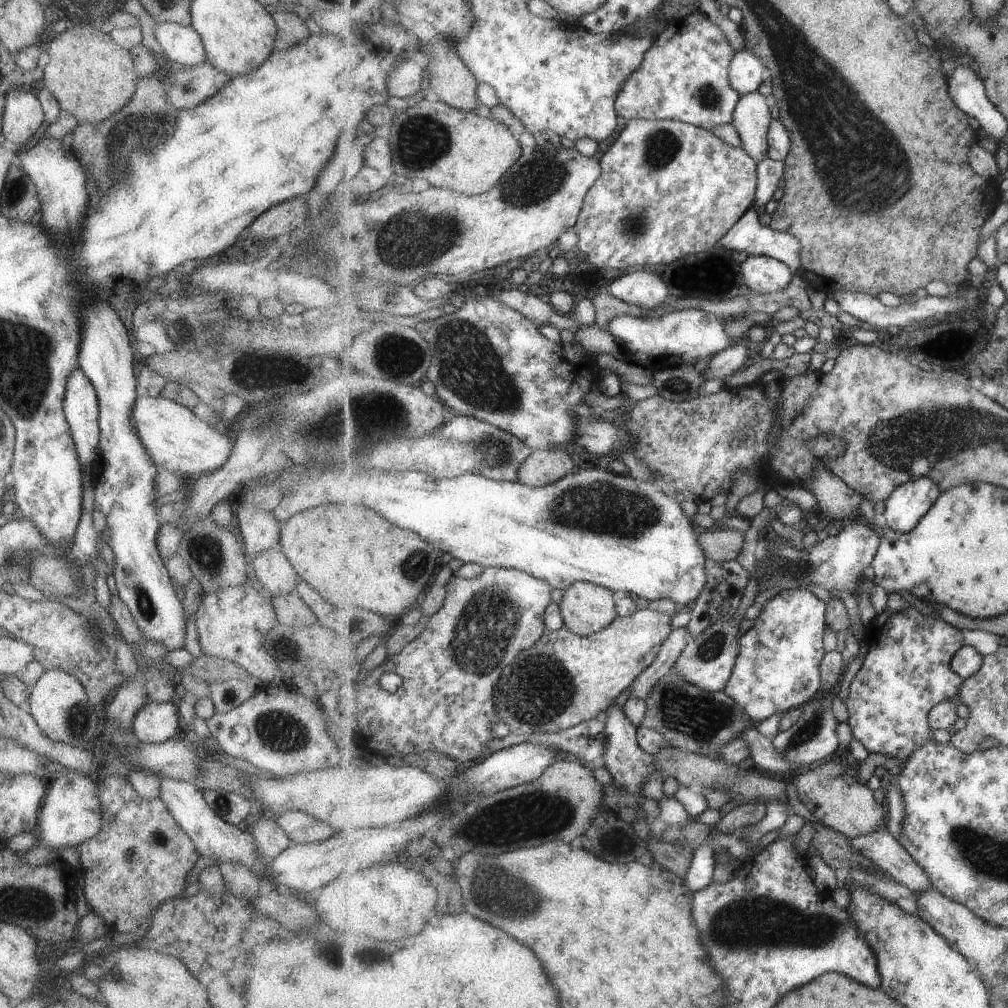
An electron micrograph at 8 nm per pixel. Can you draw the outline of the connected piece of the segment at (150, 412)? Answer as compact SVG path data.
M161 395L135 396L131 424L157 471L168 470L189 479L219 470L232 449L228 429L218 429L201 421L186 406Z

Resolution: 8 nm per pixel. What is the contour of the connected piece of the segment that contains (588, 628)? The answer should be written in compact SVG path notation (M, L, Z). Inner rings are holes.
M575 582L563 591L560 607L564 627L579 636L605 630L619 616L618 594L607 587L590 582Z

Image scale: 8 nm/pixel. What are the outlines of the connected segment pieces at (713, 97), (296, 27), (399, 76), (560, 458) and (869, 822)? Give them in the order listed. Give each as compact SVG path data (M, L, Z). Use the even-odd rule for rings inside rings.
M697 10L670 24L668 29L661 28L654 37L653 46L644 56L641 66L633 72L633 76L627 80L615 100L618 115L627 120L683 121L710 131L715 130L717 126L733 123L735 109L743 94L731 86L730 66L736 52L729 44L727 34L703 12Z
M275 9L271 11L271 15L276 24L276 37L275 42L273 42L275 51L291 48L293 44L305 40L311 32L294 12Z
M413 59L403 60L389 74L389 94L403 102L407 98L415 101L422 93L423 72L425 72L424 68L421 68Z
M564 448L537 449L521 464L519 482L533 487L541 487L559 482L571 474L575 462Z
M832 757L831 761L799 774L792 784L800 801L821 824L839 830L849 839L871 834L873 831L883 829L886 824L888 816L886 803L875 800L875 792L867 788L867 785L857 782L854 774L843 768L837 762L837 758L833 761Z

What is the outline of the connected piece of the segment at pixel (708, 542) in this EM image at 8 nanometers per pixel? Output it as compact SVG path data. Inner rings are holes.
M715 528L712 532L699 533L699 542L710 563L732 561L743 552L745 534L739 530Z

